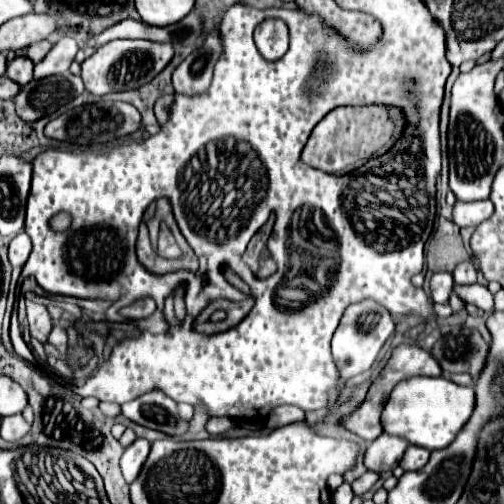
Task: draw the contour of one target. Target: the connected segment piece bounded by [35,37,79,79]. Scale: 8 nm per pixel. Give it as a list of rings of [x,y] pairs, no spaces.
[[[73,37],[59,39],[45,55],[45,59],[35,65],[35,77],[43,79],[45,75],[61,75],[61,71],[67,71],[69,65],[73,63],[77,51],[79,47]]]

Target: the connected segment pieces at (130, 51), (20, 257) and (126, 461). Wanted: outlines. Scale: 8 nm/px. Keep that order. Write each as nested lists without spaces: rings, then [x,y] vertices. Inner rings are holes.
[[[119,39],[99,47],[89,59],[81,63],[81,77],[85,89],[93,95],[107,95],[113,91],[131,91],[149,83],[173,59],[171,43],[153,43],[143,39]]]
[[[21,231],[9,245],[9,261],[15,269],[15,273],[21,273],[21,267],[25,265],[29,253],[31,253],[31,239],[27,237],[25,231]]]
[[[135,439],[125,449],[125,453],[121,457],[121,471],[123,471],[123,477],[127,483],[131,483],[139,475],[139,469],[149,455],[149,447],[151,447],[151,443],[147,439]]]

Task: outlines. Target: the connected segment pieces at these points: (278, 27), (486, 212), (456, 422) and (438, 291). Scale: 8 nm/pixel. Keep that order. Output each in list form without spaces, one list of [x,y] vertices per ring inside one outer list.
[[[265,19],[255,29],[255,45],[267,61],[277,61],[285,55],[289,43],[287,25],[279,19]]]
[[[477,201],[477,203],[455,203],[453,209],[453,221],[459,227],[477,227],[479,223],[487,221],[493,215],[493,203],[487,201]]]
[[[417,377],[401,381],[385,403],[381,425],[389,435],[407,439],[411,445],[425,447],[429,451],[445,449],[455,441],[475,409],[475,389],[461,387],[445,377]]]
[[[437,273],[431,277],[431,297],[435,303],[447,303],[449,295],[453,293],[453,277],[451,273]]]

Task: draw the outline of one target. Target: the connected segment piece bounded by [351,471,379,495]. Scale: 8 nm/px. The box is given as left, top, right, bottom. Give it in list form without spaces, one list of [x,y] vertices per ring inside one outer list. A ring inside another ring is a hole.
[[[365,471],[359,479],[355,479],[355,481],[351,483],[353,493],[355,493],[355,495],[361,495],[361,493],[369,491],[369,489],[371,489],[371,485],[373,485],[377,479],[379,479],[379,475],[377,475],[377,473],[373,473],[373,471]]]

